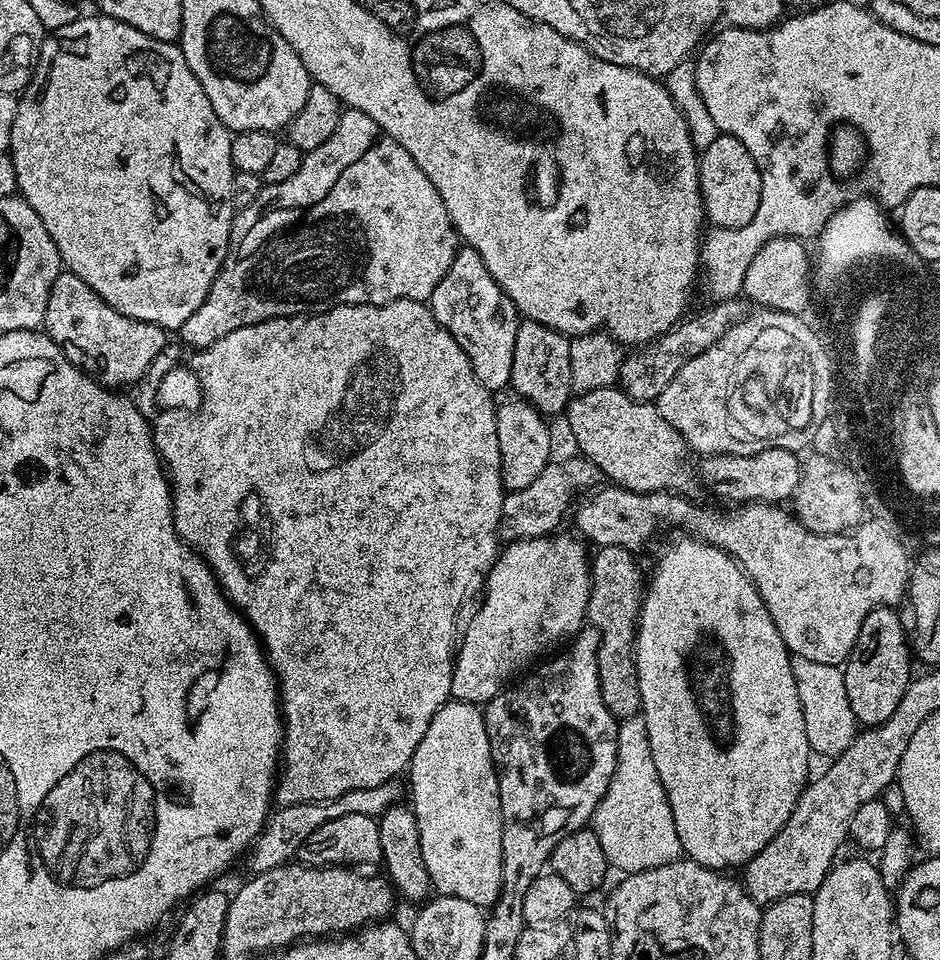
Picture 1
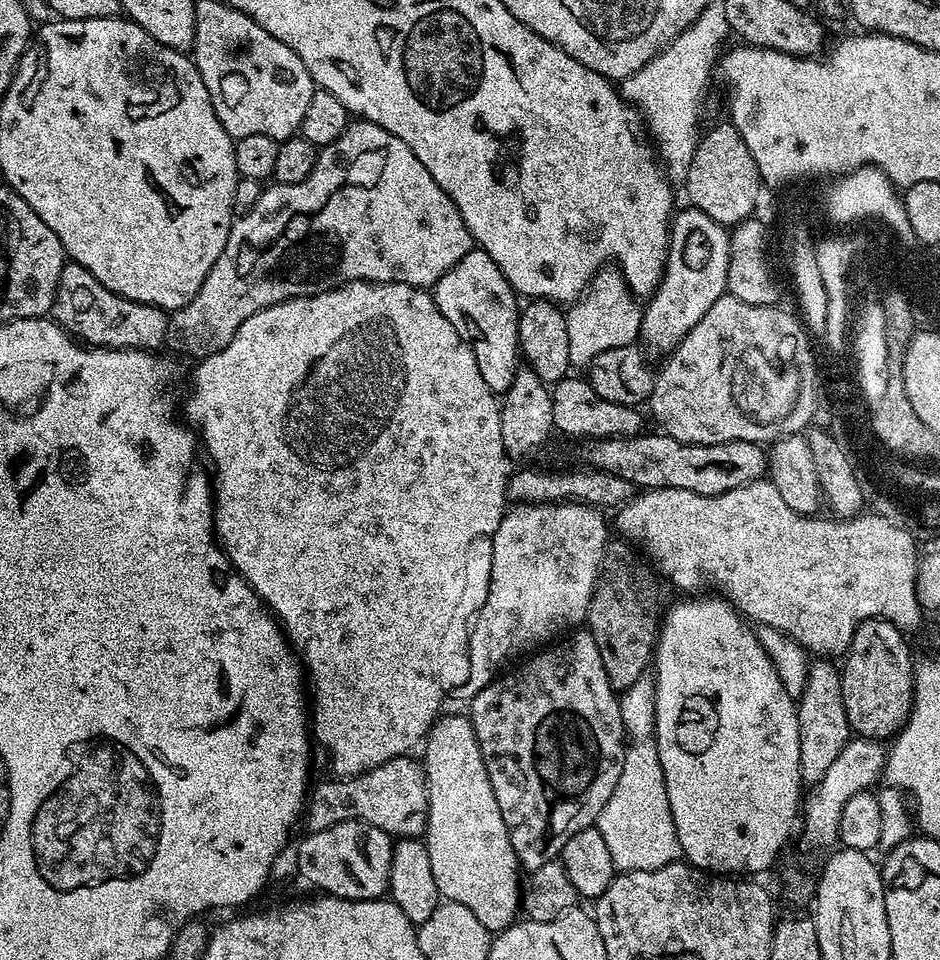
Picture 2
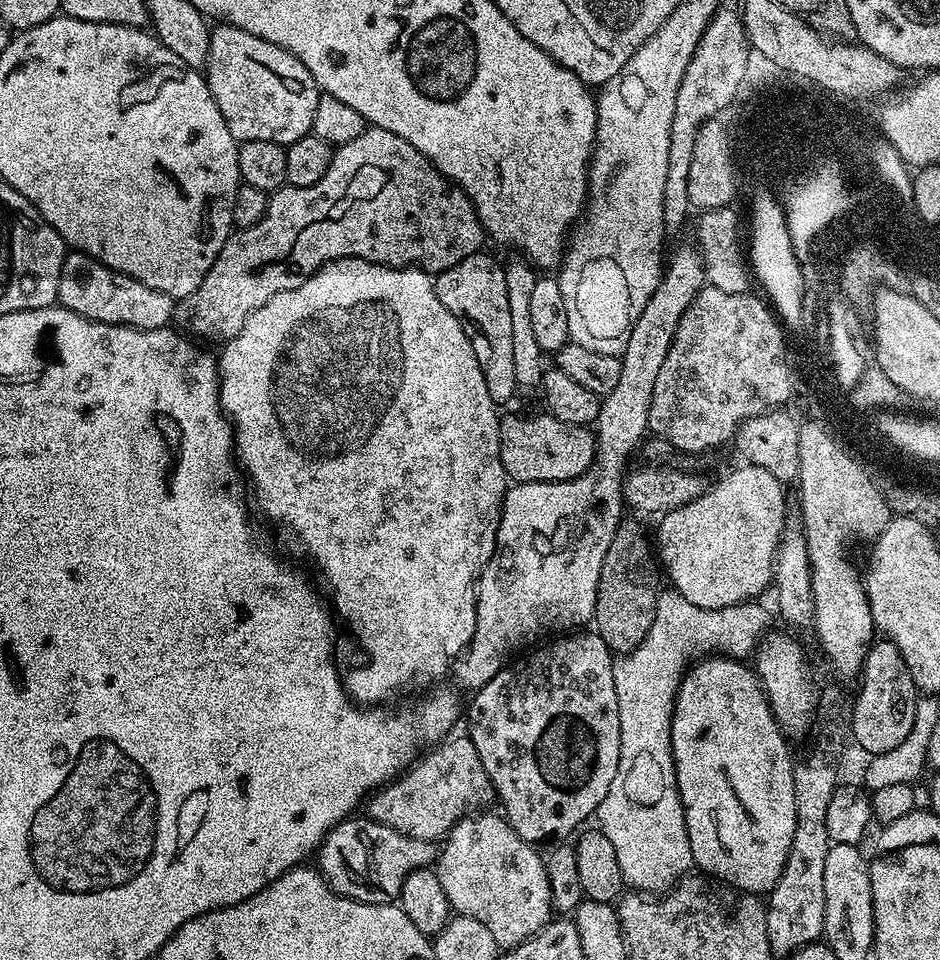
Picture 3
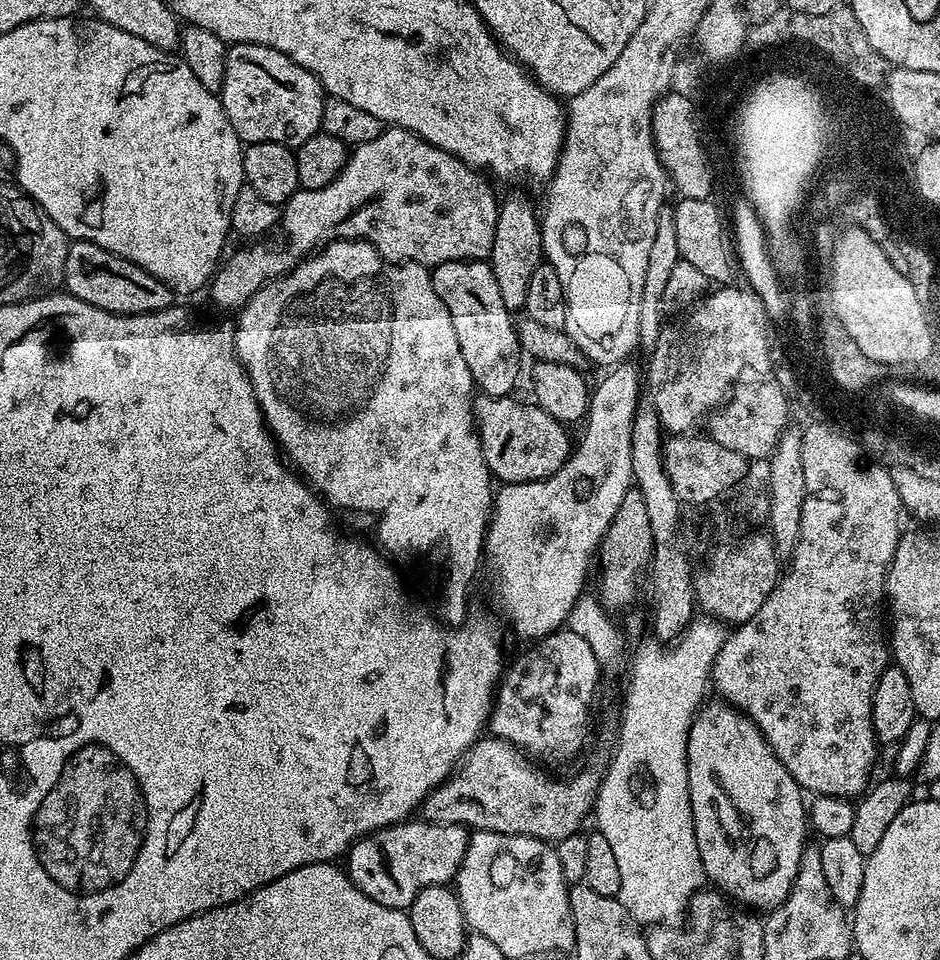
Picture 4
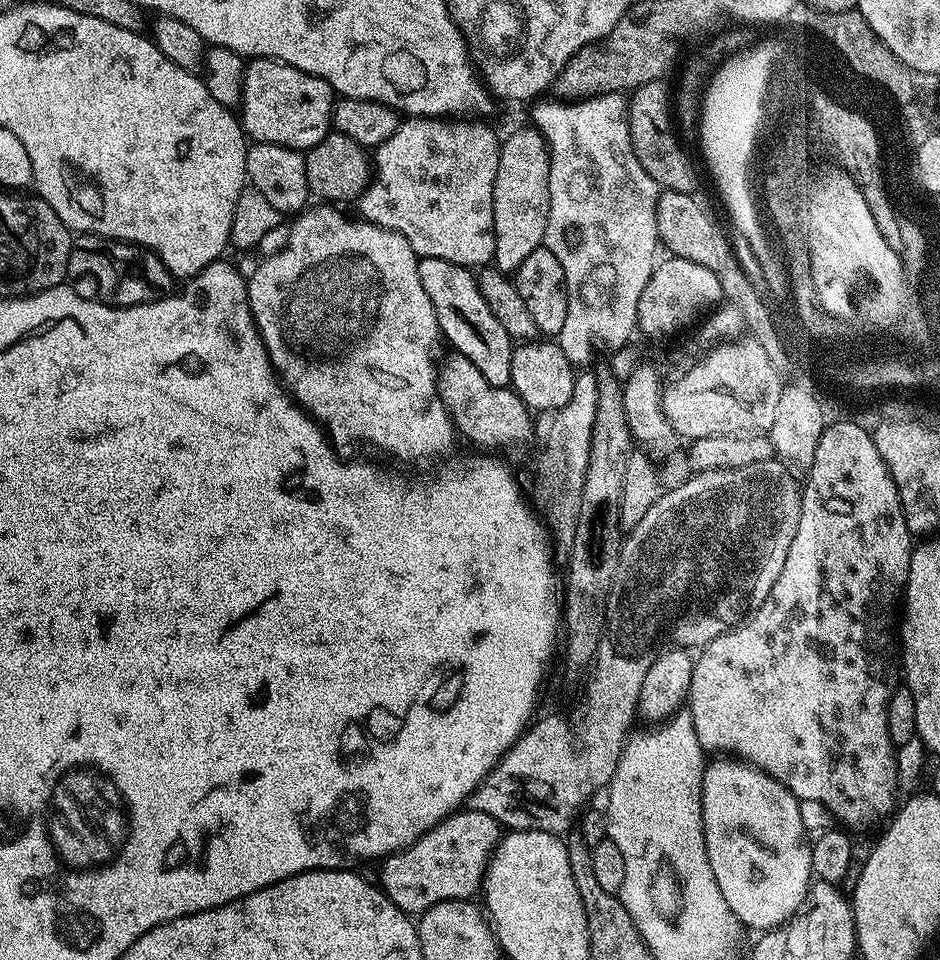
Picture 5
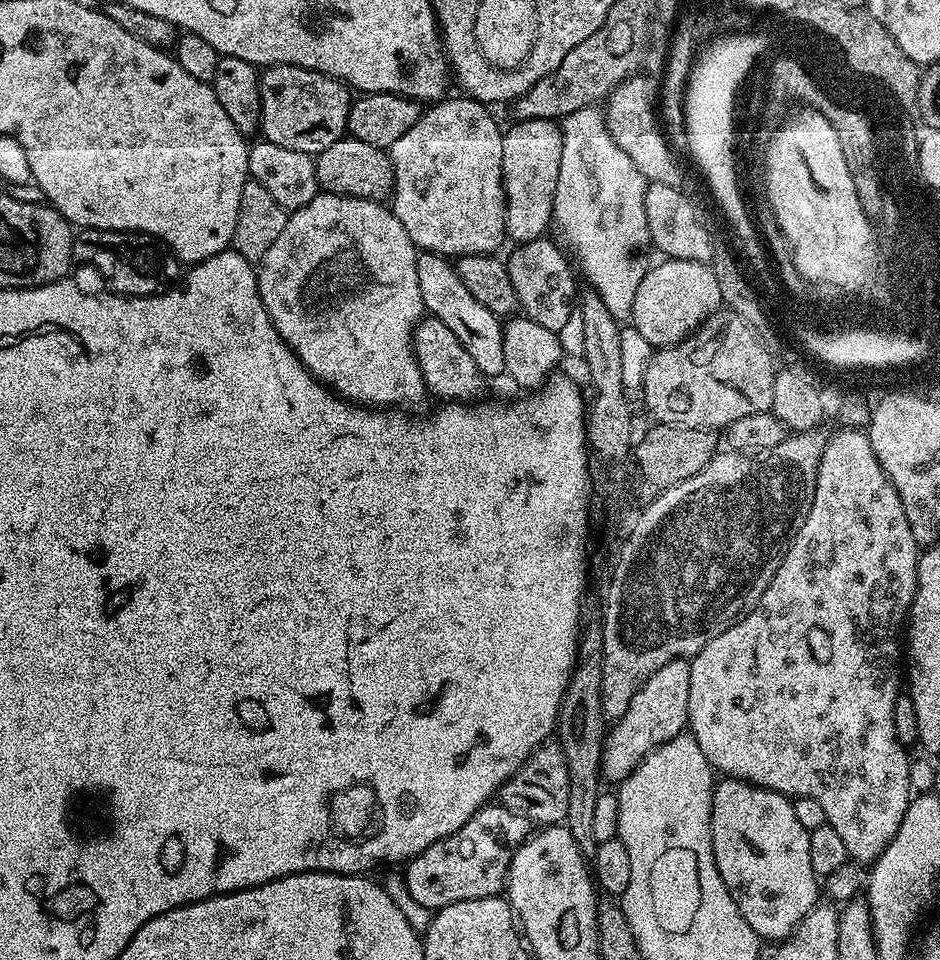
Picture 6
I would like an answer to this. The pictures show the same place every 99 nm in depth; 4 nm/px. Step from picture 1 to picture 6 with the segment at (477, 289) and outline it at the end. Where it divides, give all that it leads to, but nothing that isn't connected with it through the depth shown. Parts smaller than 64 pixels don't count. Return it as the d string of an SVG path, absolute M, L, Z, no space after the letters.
M421 251L416 258L416 269L418 270L418 290L422 294L422 302L425 309L431 315L436 316L454 334L458 334L458 342L466 346L466 354L474 358L474 366L485 376L501 375L504 372L504 359L502 358L502 338L504 330L501 317L495 316L462 282L455 267L445 257L435 252Z

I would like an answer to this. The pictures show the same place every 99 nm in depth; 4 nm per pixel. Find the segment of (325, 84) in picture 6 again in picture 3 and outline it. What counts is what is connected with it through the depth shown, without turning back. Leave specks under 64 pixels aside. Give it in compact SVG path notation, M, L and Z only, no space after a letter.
M217 23L210 38L206 79L210 94L214 94L214 102L218 102L218 110L222 110L222 118L226 118L226 126L230 126L230 134L236 141L261 140L287 146L311 133L314 110L318 110L318 98L322 93L310 70L306 70L294 54L282 50L282 46L274 46L274 42L246 34L246 30L238 26Z

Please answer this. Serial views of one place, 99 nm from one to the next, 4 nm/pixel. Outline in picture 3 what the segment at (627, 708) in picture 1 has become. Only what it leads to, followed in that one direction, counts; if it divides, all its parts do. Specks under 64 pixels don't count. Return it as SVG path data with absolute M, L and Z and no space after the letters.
M623 519L615 530L610 550L606 550L606 558L602 562L596 591L594 628L613 654L633 652L642 638L646 638L654 622L658 564L654 559L653 545L650 542L649 544L643 528L636 521Z

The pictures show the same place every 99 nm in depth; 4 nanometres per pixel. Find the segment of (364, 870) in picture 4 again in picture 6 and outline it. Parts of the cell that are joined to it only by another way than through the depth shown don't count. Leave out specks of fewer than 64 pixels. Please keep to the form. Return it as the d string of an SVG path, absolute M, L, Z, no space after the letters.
M492 807L480 808L454 835L434 842L407 861L402 883L414 902L429 910L439 910L454 902L500 896L505 891L510 850L518 849L529 839L530 822L511 807Z

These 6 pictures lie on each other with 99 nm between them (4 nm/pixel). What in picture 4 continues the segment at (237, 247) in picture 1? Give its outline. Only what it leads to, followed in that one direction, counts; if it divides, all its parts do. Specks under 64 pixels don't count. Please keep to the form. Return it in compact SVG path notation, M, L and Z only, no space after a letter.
M385 127L378 138L351 149L343 170L329 184L318 190L301 188L282 205L282 229L288 249L267 248L264 242L256 242L253 248L240 248L232 257L229 255L217 267L210 281L212 300L220 308L239 310L263 284L283 276L303 257L334 240L365 240L378 250L381 258L393 262L435 266L451 260L487 261L494 246L498 211L498 199L491 186L477 169L463 164L446 150L435 148L405 128Z

